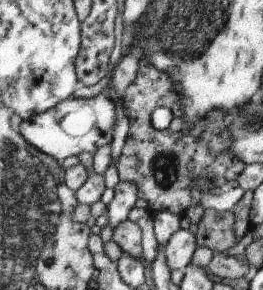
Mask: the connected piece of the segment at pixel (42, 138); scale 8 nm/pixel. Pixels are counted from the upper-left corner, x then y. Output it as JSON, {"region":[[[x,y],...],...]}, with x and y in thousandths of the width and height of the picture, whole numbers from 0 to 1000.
{"region":[[[411,303],[399,321],[376,321],[369,331],[338,341],[293,341],[266,334],[236,355],[209,362],[205,372],[144,400],[118,403],[114,414],[61,421],[72,455],[152,521],[209,541],[228,562],[274,534],[304,528],[346,528],[357,534],[373,510],[426,493],[433,472],[433,424],[441,424],[441,362],[411,331]]]}

